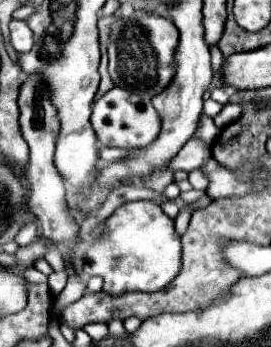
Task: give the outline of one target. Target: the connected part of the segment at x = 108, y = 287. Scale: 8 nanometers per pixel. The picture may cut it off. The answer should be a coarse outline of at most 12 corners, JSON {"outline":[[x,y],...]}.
{"outline":[[120,205],[86,249],[103,291],[160,291],[182,267],[174,221]]}

